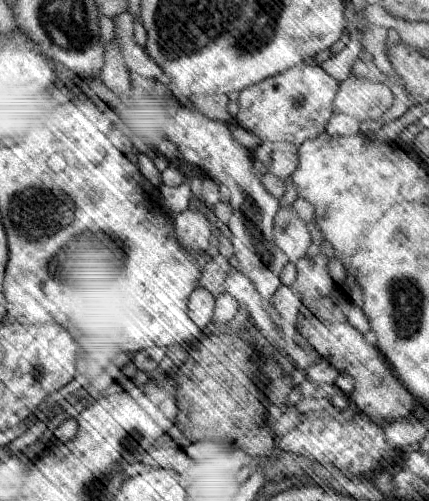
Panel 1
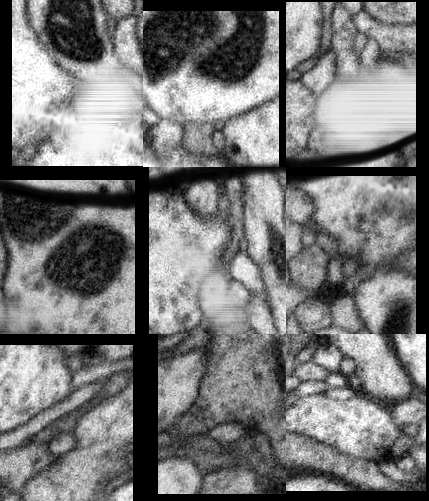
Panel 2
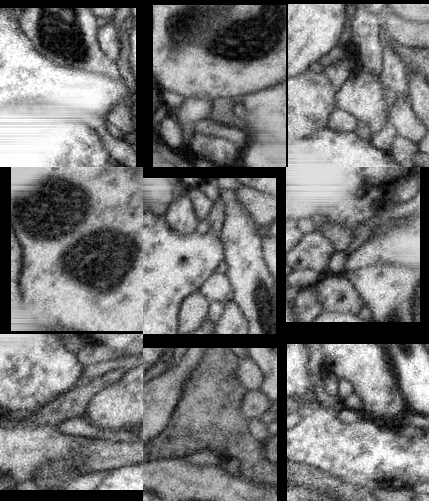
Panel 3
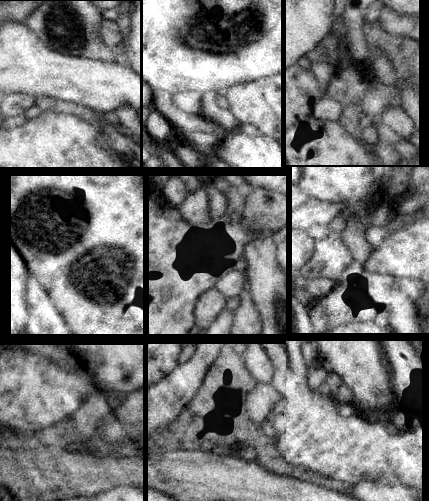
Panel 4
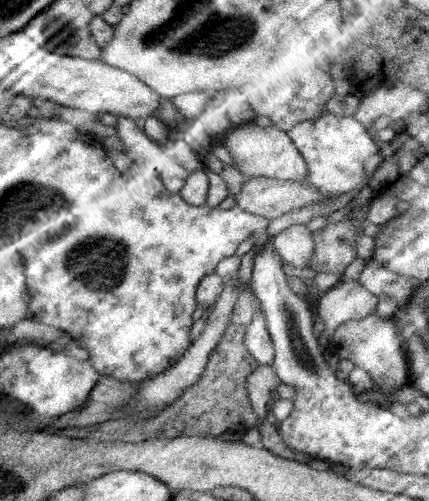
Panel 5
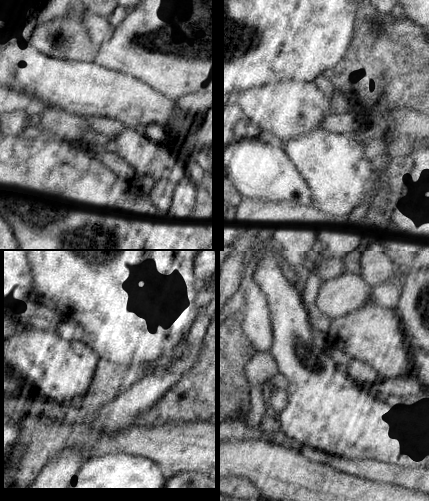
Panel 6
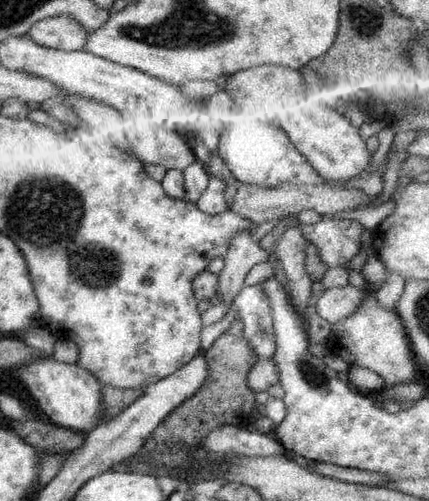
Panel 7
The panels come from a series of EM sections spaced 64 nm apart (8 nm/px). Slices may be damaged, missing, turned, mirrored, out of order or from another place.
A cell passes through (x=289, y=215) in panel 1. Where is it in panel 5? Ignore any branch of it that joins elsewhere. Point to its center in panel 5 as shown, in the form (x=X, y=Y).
(x=296, y=246)

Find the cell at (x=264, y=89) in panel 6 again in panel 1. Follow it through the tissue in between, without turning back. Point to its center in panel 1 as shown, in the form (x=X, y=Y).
(x=295, y=106)

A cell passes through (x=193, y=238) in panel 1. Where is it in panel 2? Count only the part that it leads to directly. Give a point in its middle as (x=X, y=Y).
(x=203, y=196)

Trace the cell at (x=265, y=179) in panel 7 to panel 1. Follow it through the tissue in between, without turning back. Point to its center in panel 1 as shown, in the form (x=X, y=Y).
(x=282, y=159)

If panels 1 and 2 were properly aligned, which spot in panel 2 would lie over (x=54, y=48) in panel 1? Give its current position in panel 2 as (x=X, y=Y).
(x=60, y=54)

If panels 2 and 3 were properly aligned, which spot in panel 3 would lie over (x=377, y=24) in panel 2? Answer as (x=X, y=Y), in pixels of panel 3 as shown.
(x=398, y=23)

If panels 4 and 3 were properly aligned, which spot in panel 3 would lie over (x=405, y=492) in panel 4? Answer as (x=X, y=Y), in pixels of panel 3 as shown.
(x=414, y=494)

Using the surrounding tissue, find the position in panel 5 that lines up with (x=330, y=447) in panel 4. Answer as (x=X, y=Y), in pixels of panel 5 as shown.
(x=345, y=436)

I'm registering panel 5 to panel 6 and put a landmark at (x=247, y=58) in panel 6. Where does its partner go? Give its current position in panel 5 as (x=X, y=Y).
(x=232, y=51)

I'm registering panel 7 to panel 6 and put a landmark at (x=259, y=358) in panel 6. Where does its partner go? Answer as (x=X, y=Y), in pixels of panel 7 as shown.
(x=260, y=370)

